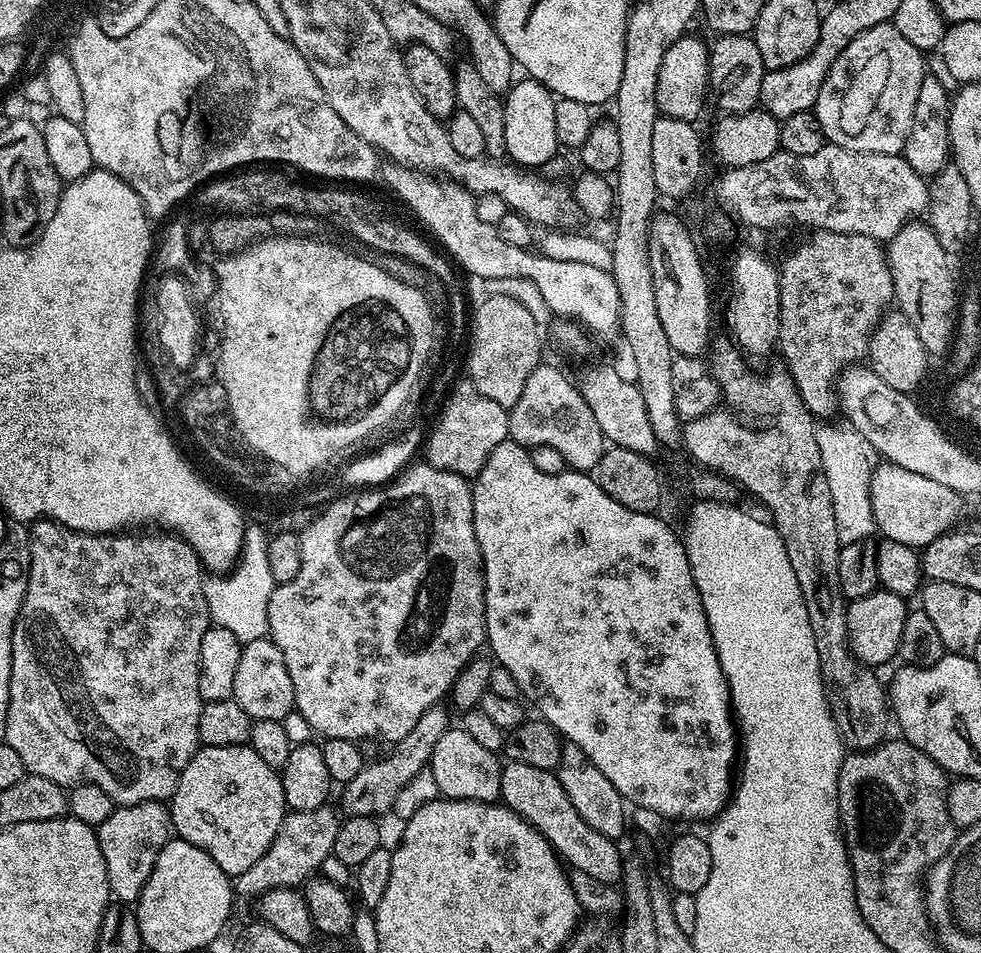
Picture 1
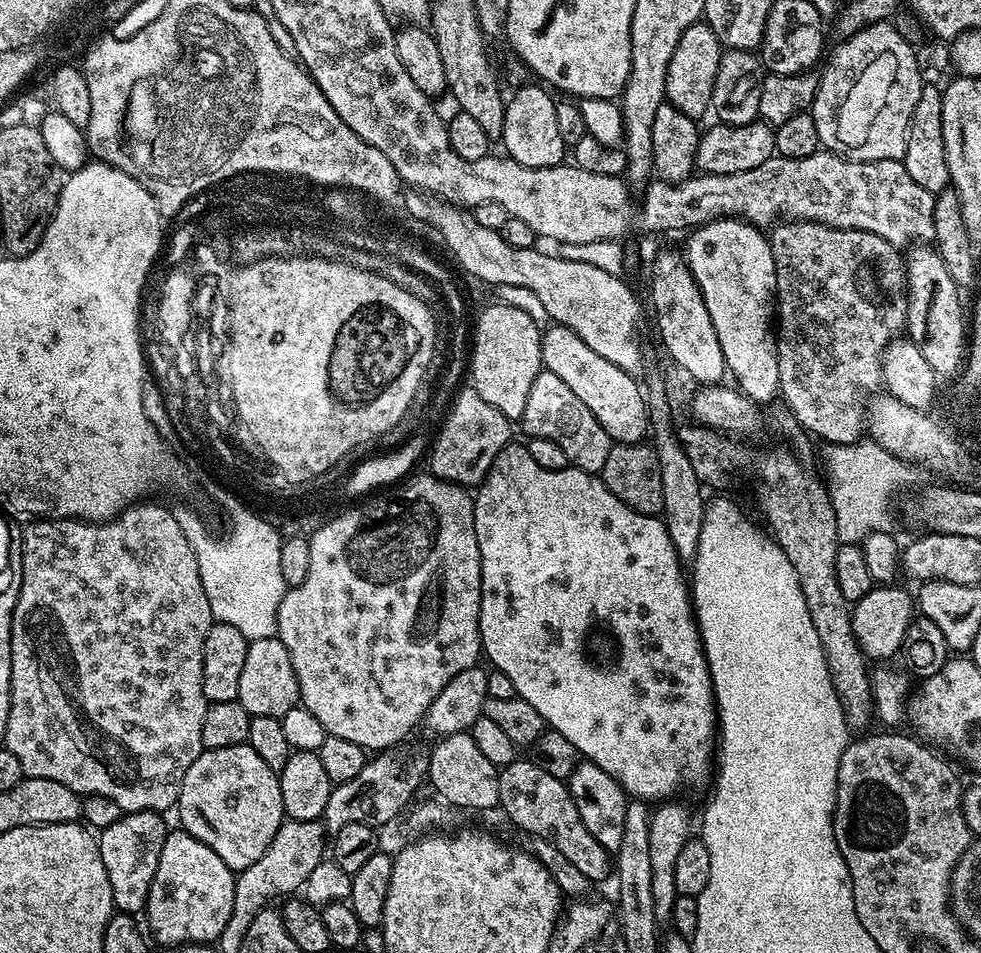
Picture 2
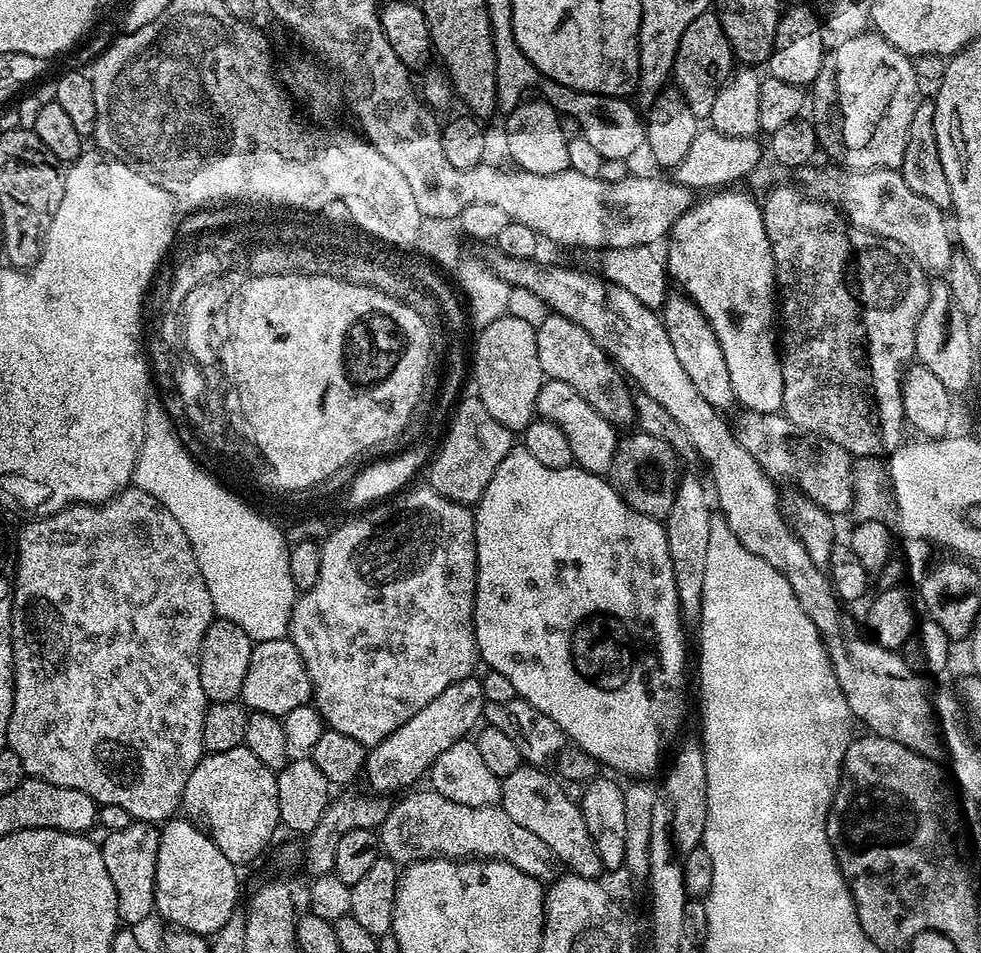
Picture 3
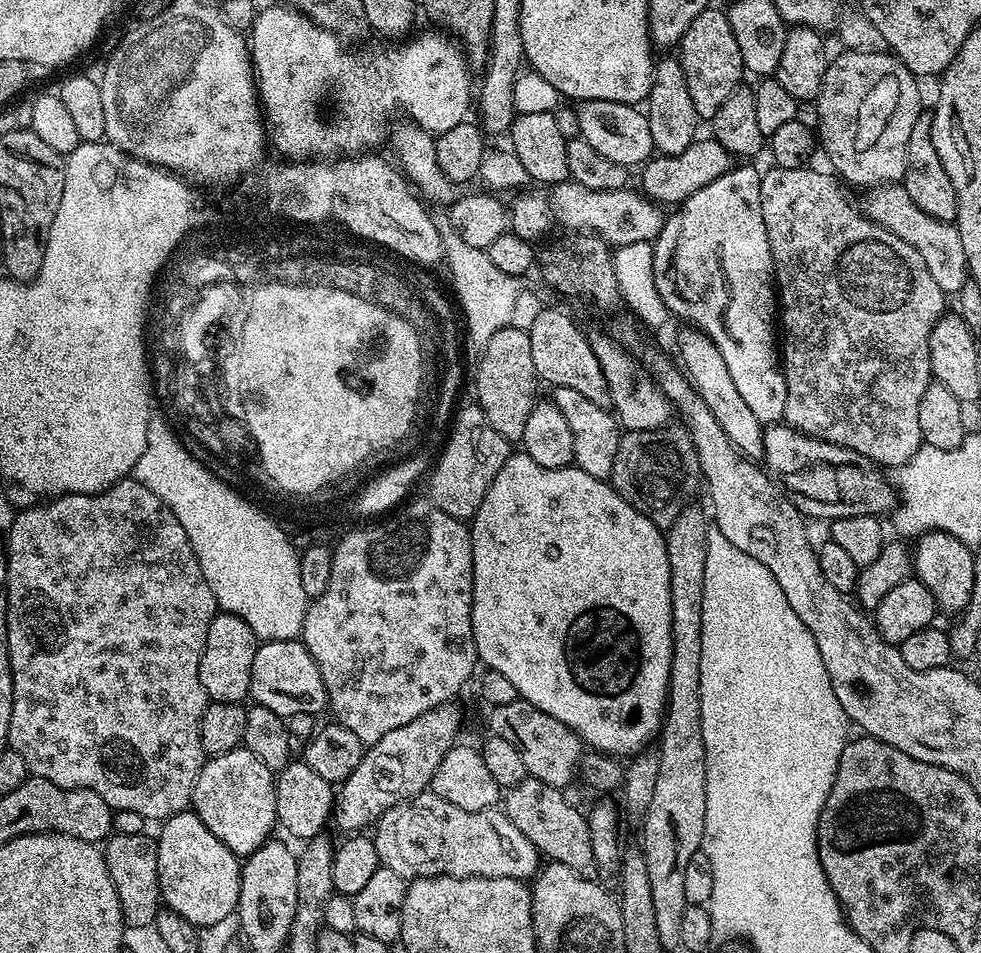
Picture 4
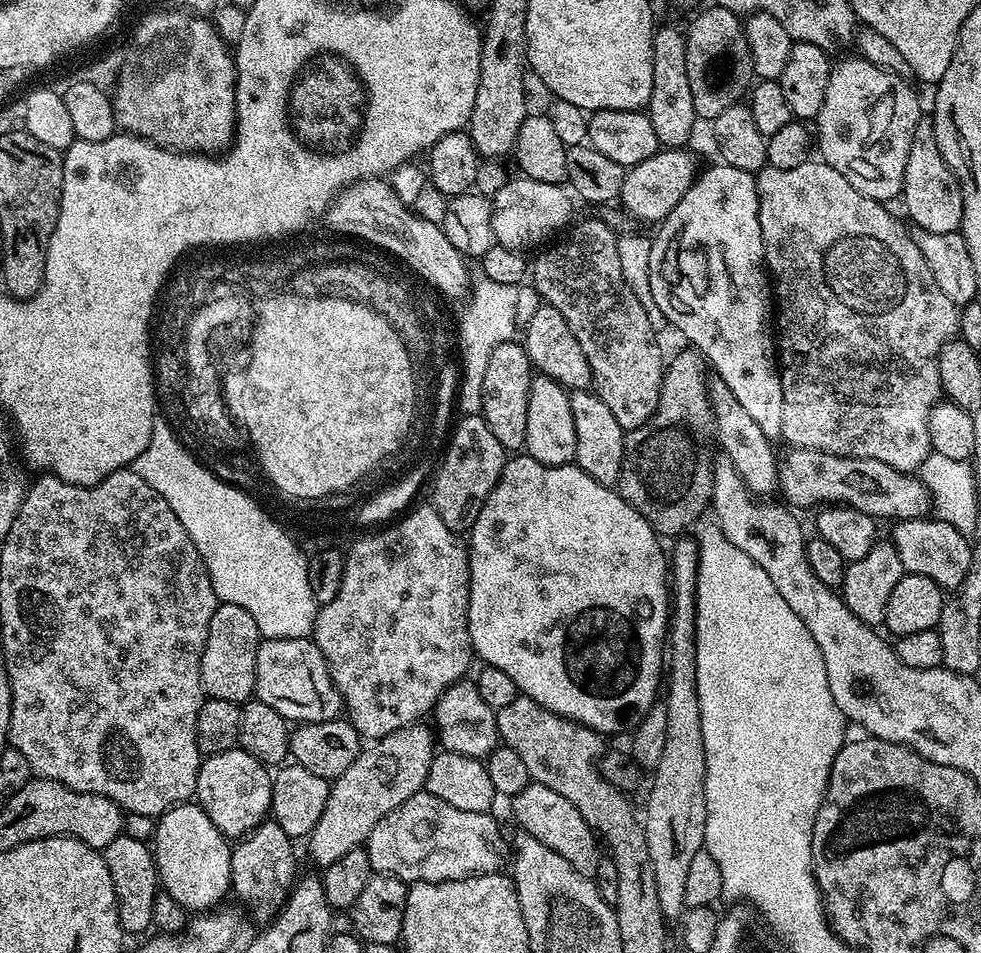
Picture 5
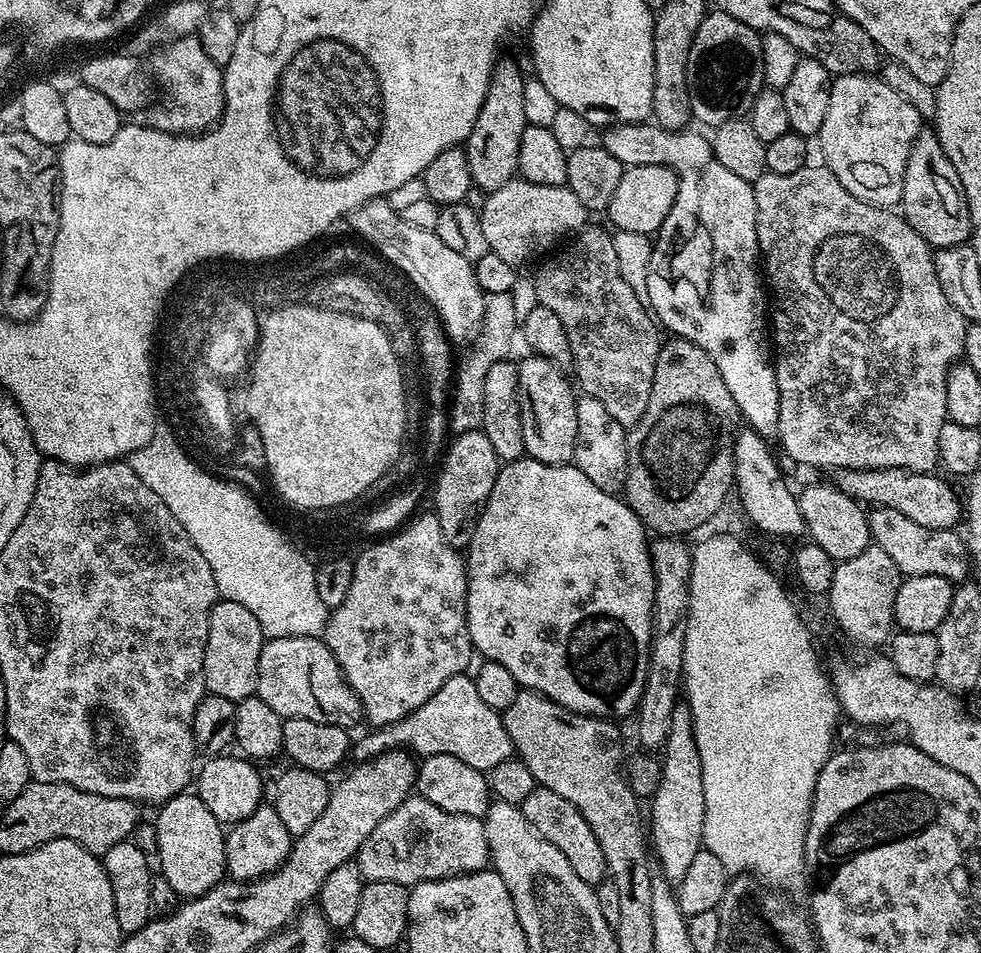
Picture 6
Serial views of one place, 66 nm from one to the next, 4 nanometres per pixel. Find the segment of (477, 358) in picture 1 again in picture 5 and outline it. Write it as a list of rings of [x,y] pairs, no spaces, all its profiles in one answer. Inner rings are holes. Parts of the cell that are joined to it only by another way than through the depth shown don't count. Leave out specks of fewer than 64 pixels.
[[[515,339],[497,346],[490,354],[482,383],[481,413],[494,438],[502,442],[505,453],[519,453],[526,442],[526,406],[530,402],[530,382],[533,375],[534,369],[523,343]]]

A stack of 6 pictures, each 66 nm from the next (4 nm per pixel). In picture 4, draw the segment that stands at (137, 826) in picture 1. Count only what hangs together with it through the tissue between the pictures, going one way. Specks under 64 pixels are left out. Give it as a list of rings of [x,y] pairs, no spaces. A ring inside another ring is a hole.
[[[113,834],[103,845],[106,870],[110,870],[110,882],[114,882],[114,890],[118,894],[118,906],[122,910],[122,918],[129,929],[151,929],[156,923],[156,915],[162,909],[160,883],[158,882],[158,850],[156,841],[150,835]]]

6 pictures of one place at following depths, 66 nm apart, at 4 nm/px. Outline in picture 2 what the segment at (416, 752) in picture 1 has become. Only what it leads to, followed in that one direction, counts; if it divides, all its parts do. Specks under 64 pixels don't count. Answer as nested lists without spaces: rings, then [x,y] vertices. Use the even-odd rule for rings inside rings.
[[[383,749],[375,753],[364,764],[361,773],[349,782],[335,785],[326,804],[322,817],[325,831],[336,835],[343,826],[350,822],[362,822],[373,826],[381,826],[394,819],[411,800],[418,786],[423,785],[428,773],[427,755],[421,754],[414,759],[412,753],[399,754],[399,749]]]

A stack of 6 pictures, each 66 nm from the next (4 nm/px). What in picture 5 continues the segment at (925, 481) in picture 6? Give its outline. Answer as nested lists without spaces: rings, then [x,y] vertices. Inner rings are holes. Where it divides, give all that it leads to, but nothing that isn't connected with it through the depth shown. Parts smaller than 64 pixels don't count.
[[[791,447],[786,451],[779,461],[778,488],[791,507],[856,508],[880,522],[923,520],[933,511],[932,496],[919,475],[894,470],[894,466],[886,466],[886,462],[878,462],[874,458],[839,456],[809,448]]]

